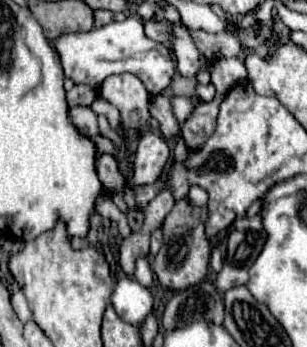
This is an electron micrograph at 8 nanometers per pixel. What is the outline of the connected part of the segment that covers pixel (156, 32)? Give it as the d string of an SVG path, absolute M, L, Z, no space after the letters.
M160 19L144 21L144 31L150 39L154 39L158 43L168 43L170 41L170 25L160 21Z

